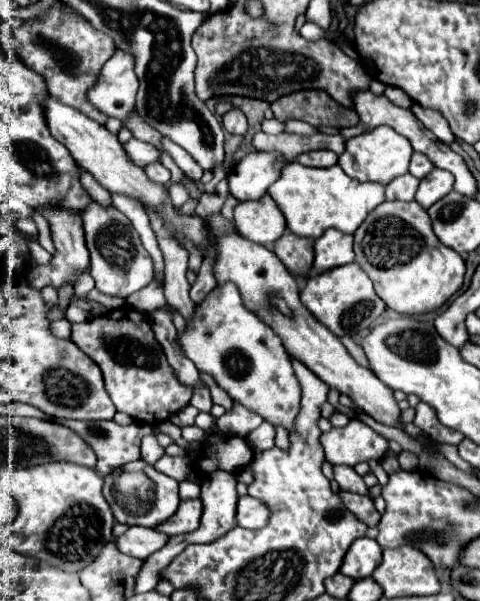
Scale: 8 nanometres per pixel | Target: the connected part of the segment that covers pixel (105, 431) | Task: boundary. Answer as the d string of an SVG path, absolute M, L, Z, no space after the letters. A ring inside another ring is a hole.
M58 420L58 422L68 426L70 430L74 430L76 434L84 436L84 440L88 444L92 444L92 450L94 450L94 454L98 458L96 470L102 476L110 474L114 468L120 468L120 466L124 466L128 462L140 460L140 442L142 442L144 436L152 434L152 426L150 424L140 424L138 420L134 420L128 426L116 424L114 420L92 420L92 422L86 422L86 420Z

